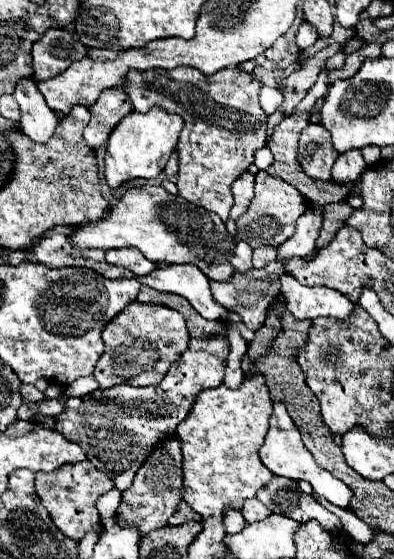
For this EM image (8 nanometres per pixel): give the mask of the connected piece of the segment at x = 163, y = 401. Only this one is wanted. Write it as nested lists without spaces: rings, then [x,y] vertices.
[[[190,339],[188,349],[180,355],[180,359],[170,367],[164,381],[156,387],[130,387],[130,385],[118,385],[112,389],[94,391],[92,395],[84,395],[78,399],[76,405],[70,405],[60,417],[56,417],[56,431],[62,433],[66,439],[80,443],[82,449],[88,455],[88,461],[92,461],[98,469],[102,469],[118,489],[128,489],[134,481],[136,471],[156,445],[156,441],[172,435],[176,431],[176,425],[186,419],[190,407],[194,405],[194,399],[200,391],[208,387],[218,387],[224,379],[226,369],[226,357],[228,357],[228,343],[222,339]]]

